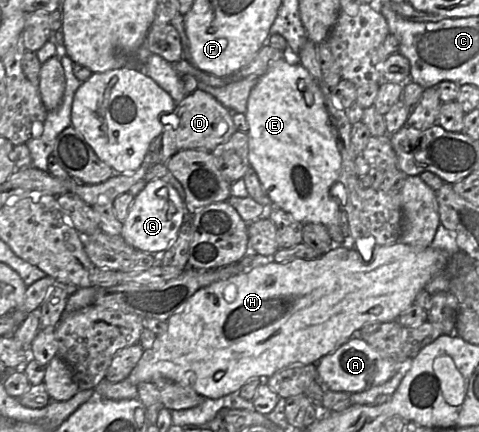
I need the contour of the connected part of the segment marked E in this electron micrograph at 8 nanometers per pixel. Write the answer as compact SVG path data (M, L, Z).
M285 59L276 61L263 75L259 77L257 83L251 89L248 97L247 109L244 115L248 124L248 160L250 167L255 170L264 191L271 199L272 203L276 207L291 214L295 220L303 224L314 223L324 225L328 229L333 242L341 243L343 240L343 235L338 225L338 214L340 212L340 208L335 198L331 194L331 189L337 182L340 175L341 156L333 135L333 128L324 104L322 93L311 74L299 62L295 64L289 64Z

